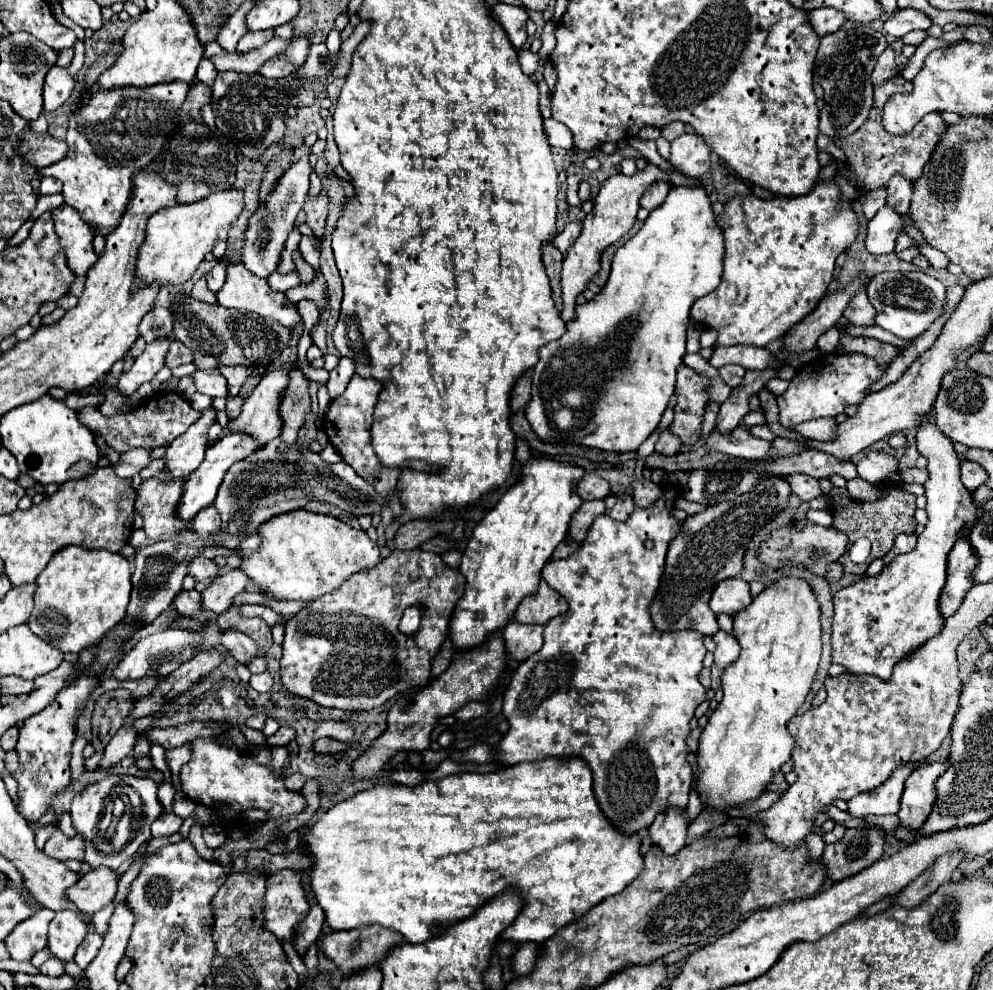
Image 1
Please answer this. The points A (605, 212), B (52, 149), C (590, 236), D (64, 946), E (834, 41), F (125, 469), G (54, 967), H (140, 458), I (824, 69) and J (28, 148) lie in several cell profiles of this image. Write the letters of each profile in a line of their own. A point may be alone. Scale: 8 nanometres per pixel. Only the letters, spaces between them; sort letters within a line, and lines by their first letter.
A C
B J
D
E I
F H
G

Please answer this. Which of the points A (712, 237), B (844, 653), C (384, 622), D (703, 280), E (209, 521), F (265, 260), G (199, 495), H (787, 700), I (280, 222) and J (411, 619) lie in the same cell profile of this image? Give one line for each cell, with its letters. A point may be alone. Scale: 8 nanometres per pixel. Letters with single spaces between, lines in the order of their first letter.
A D
B
C
E
F I
G
H
J

